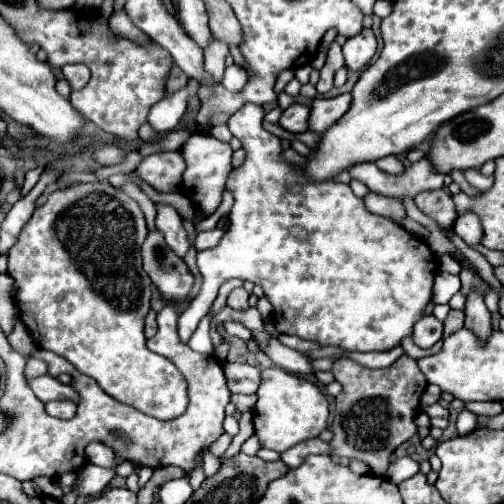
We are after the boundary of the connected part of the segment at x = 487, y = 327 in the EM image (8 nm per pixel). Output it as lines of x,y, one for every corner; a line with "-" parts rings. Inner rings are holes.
473,292
467,296
467,308
465,308
465,324
467,330
471,328
471,332
477,336
479,342
487,342
487,338
493,334
491,328
491,314
483,302
483,296

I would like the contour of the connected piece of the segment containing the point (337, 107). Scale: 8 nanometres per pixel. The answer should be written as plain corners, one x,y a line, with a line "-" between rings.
341,94
335,98
315,98
309,114
309,130
321,134
347,112
349,104
351,94

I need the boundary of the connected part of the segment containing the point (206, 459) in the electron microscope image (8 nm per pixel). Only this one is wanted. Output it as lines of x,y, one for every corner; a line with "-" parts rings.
205,450
203,452
203,470
205,470
205,476
211,476
219,470
219,458
215,454
211,454
211,450

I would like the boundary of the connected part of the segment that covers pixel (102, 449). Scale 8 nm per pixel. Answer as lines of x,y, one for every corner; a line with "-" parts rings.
91,442
87,448
85,448
85,454
87,454
87,460
95,466
101,466
101,468
115,468
117,462
115,462
115,454
111,448
107,448
105,444
101,442

